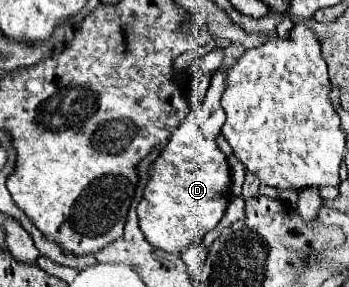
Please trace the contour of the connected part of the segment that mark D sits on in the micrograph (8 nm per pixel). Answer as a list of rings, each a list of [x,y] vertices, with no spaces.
[[[217,70],[211,76],[211,86],[203,106],[187,114],[153,164],[143,200],[137,206],[137,214],[145,238],[151,240],[155,248],[165,252],[185,252],[199,236],[205,236],[211,228],[215,228],[225,214],[231,200],[231,178],[225,154],[215,144],[215,138],[225,124],[225,112],[221,106],[225,88],[225,72]]]

